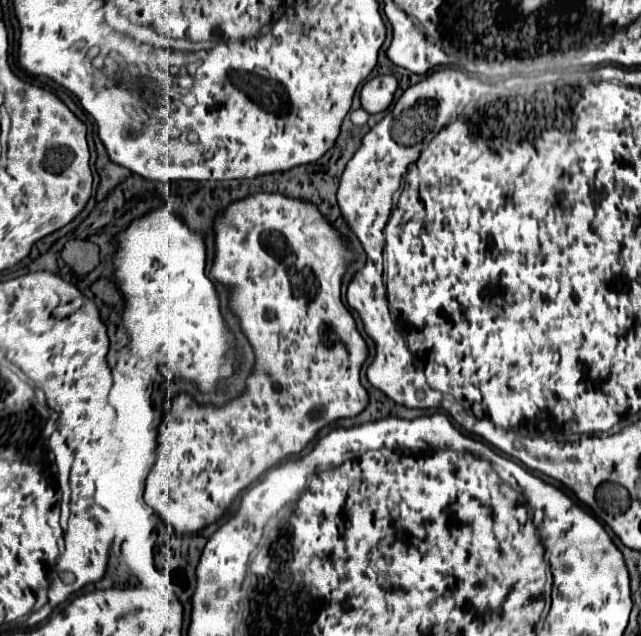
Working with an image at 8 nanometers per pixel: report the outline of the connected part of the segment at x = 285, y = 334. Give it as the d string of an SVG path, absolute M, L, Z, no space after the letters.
M258 193L254 197L242 199L232 203L218 219L214 225L214 233L216 233L216 257L214 257L214 265L212 265L212 275L230 287L232 297L230 297L230 305L232 309L236 309L236 317L240 321L242 331L246 333L248 341L252 343L255 354L255 365L252 375L246 381L246 391L242 397L226 403L224 407L212 407L212 405L198 405L192 397L188 395L178 395L172 403L172 411L164 417L162 425L160 425L160 449L158 449L158 459L156 465L152 467L148 479L146 479L146 489L144 489L144 501L154 507L154 511L160 513L160 517L170 523L174 527L176 533L194 533L200 531L202 527L214 523L218 517L222 517L222 513L230 507L232 499L246 489L252 481L256 481L268 467L276 465L280 459L292 455L292 453L300 453L308 441L326 425L332 423L336 419L342 417L354 417L358 415L366 405L368 405L368 393L366 389L360 385L360 365L364 363L368 349L366 343L362 339L362 335L356 329L356 323L350 315L350 311L342 305L340 301L340 285L342 285L342 275L344 269L348 265L348 261L352 261L352 251L348 247L348 243L344 241L344 237L330 225L324 221L324 217L320 215L320 211L308 203L308 201L298 201L298 199L290 199L284 195L268 195L268 193Z

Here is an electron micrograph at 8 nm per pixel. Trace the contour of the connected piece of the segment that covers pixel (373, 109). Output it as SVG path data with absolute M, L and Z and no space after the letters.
M378 75L378 77L370 79L360 91L362 107L372 115L384 111L392 103L396 87L398 87L398 83L396 83L394 75Z

